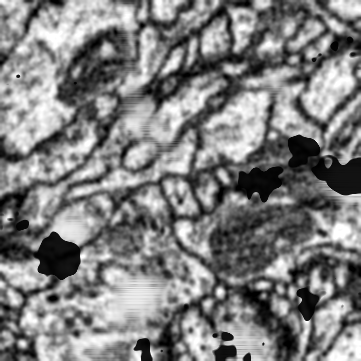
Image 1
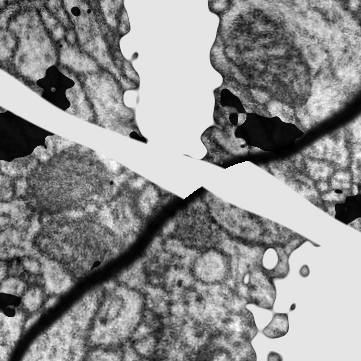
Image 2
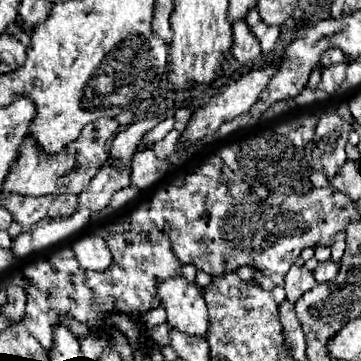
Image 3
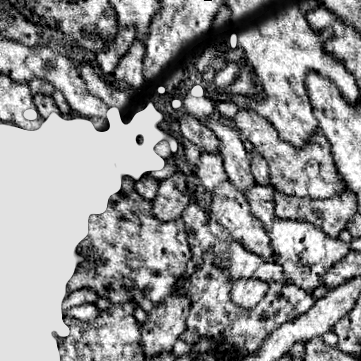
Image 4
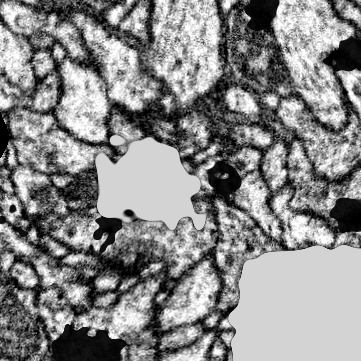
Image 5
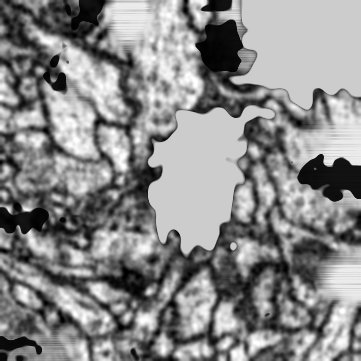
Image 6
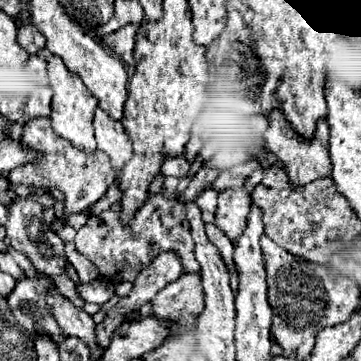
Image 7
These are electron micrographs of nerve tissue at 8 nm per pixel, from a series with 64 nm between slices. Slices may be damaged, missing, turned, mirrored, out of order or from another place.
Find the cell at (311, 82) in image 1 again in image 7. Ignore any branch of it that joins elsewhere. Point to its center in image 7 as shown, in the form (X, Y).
(0, 33)

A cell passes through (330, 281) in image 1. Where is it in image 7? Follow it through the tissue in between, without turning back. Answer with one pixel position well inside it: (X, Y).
(2, 282)

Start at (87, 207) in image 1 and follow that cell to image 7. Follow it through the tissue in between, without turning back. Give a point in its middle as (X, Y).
(232, 208)

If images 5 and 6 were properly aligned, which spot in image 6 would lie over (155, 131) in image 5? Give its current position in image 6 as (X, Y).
(145, 149)

